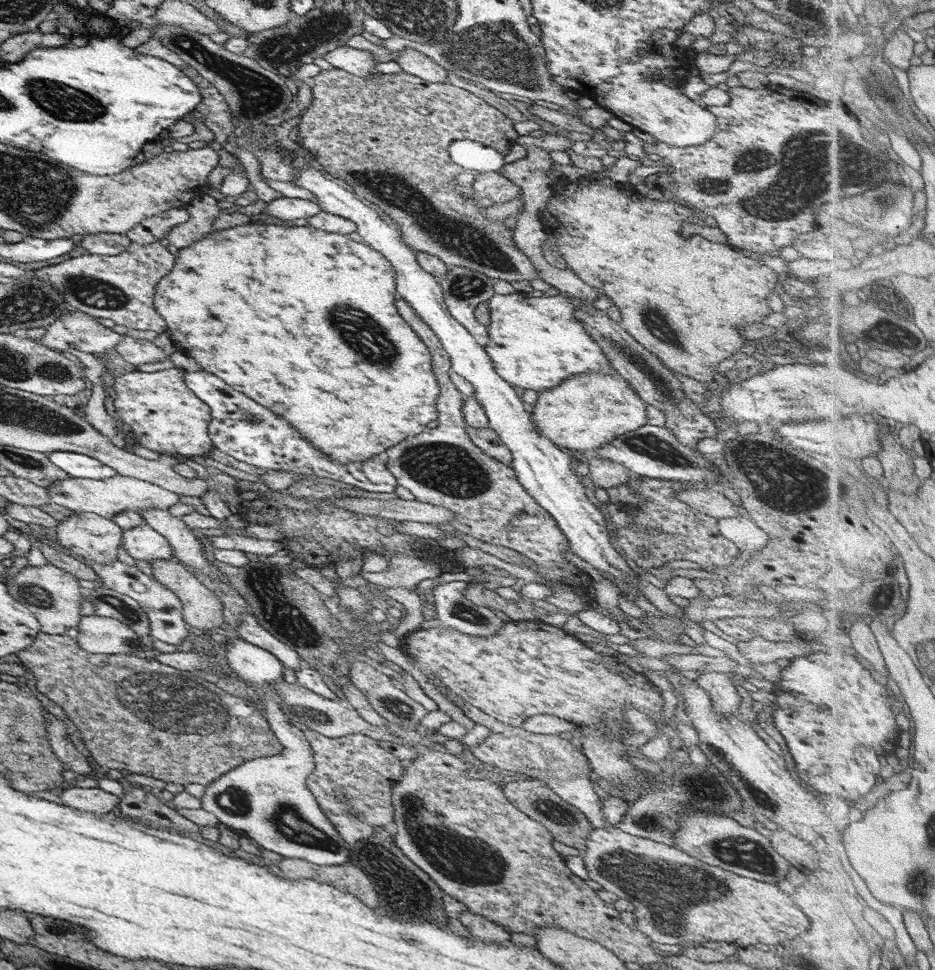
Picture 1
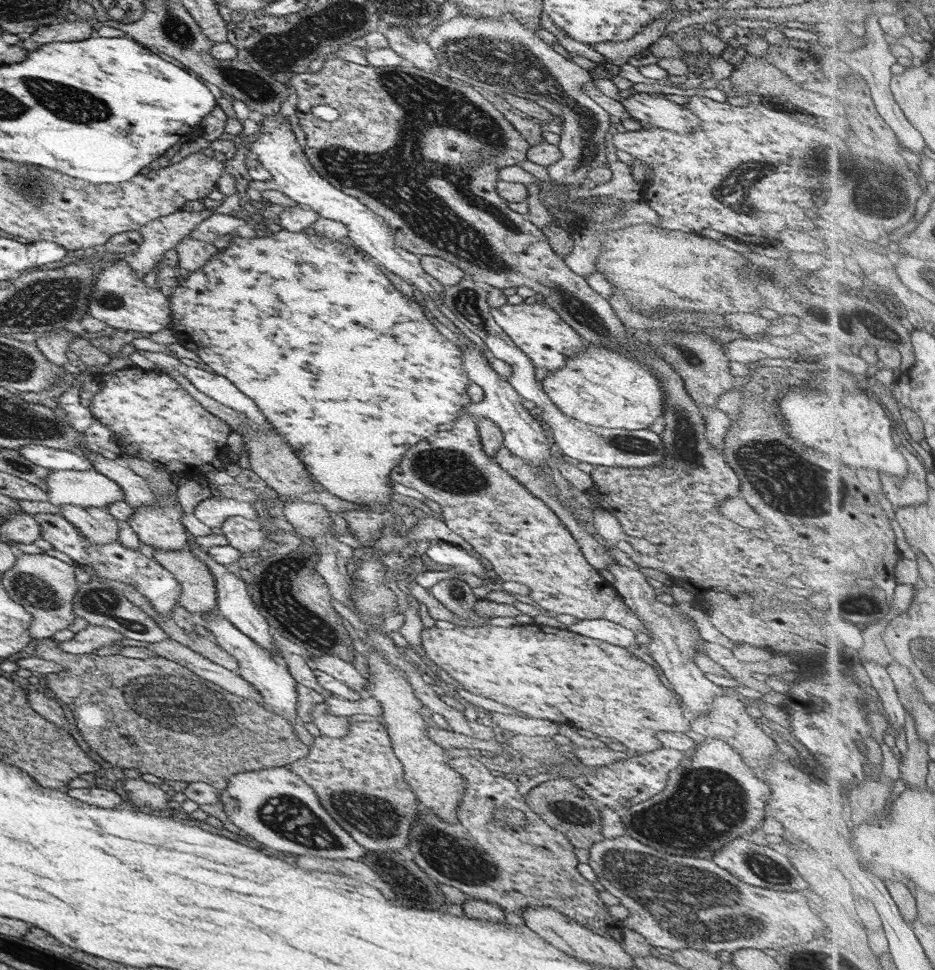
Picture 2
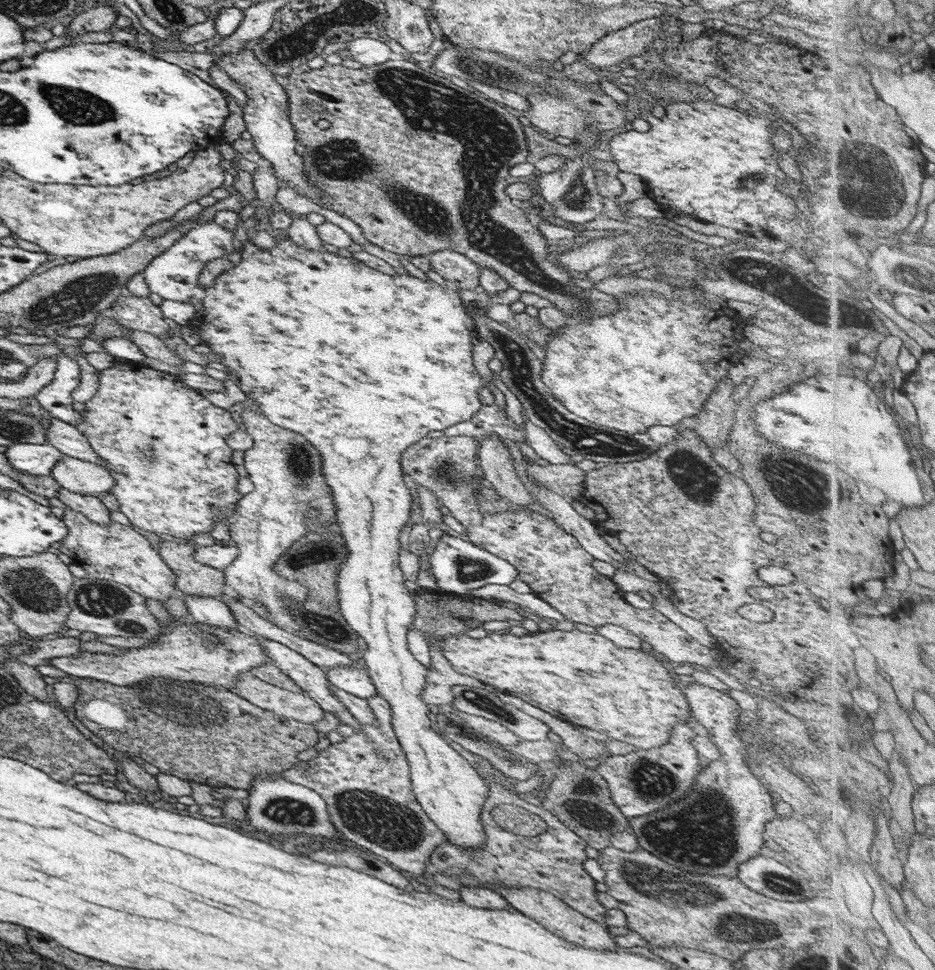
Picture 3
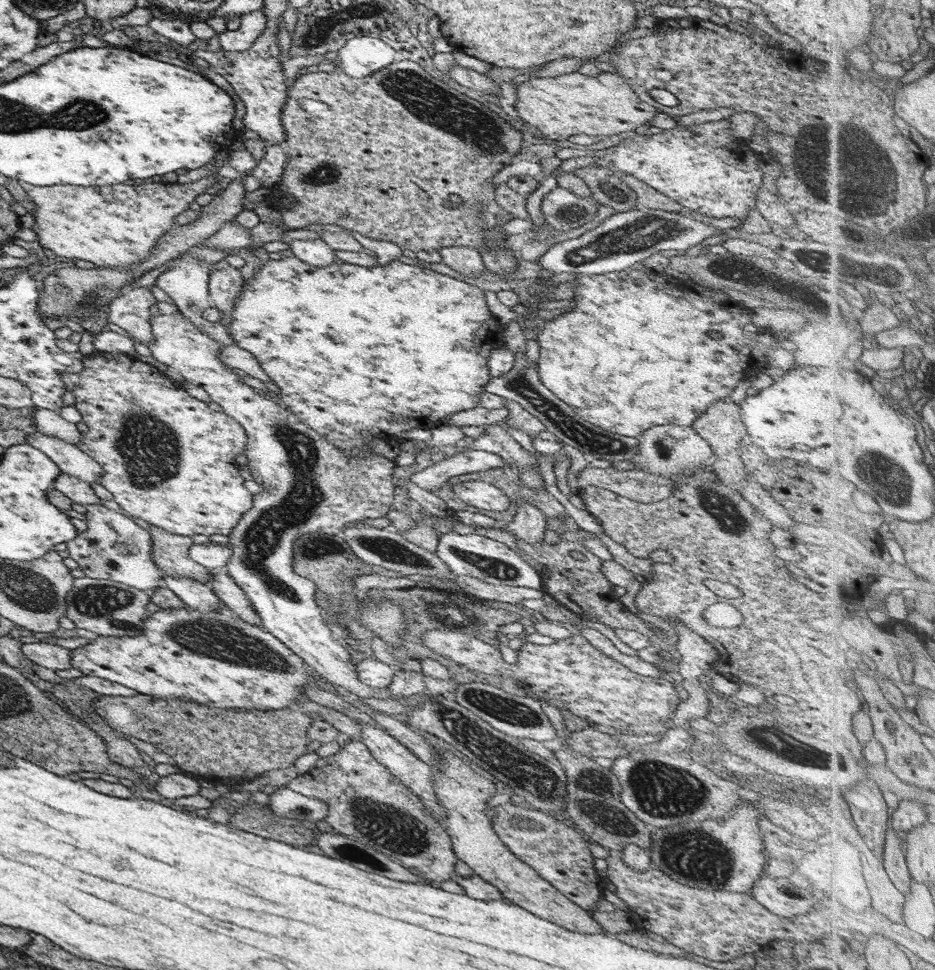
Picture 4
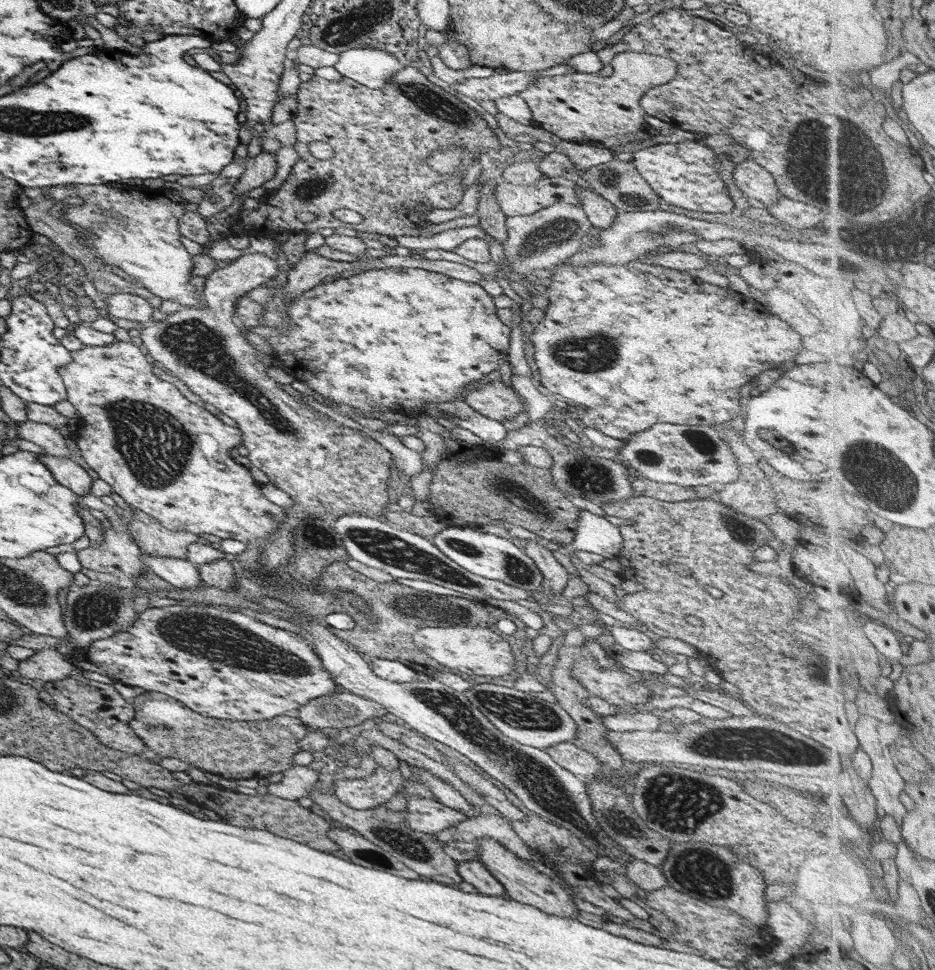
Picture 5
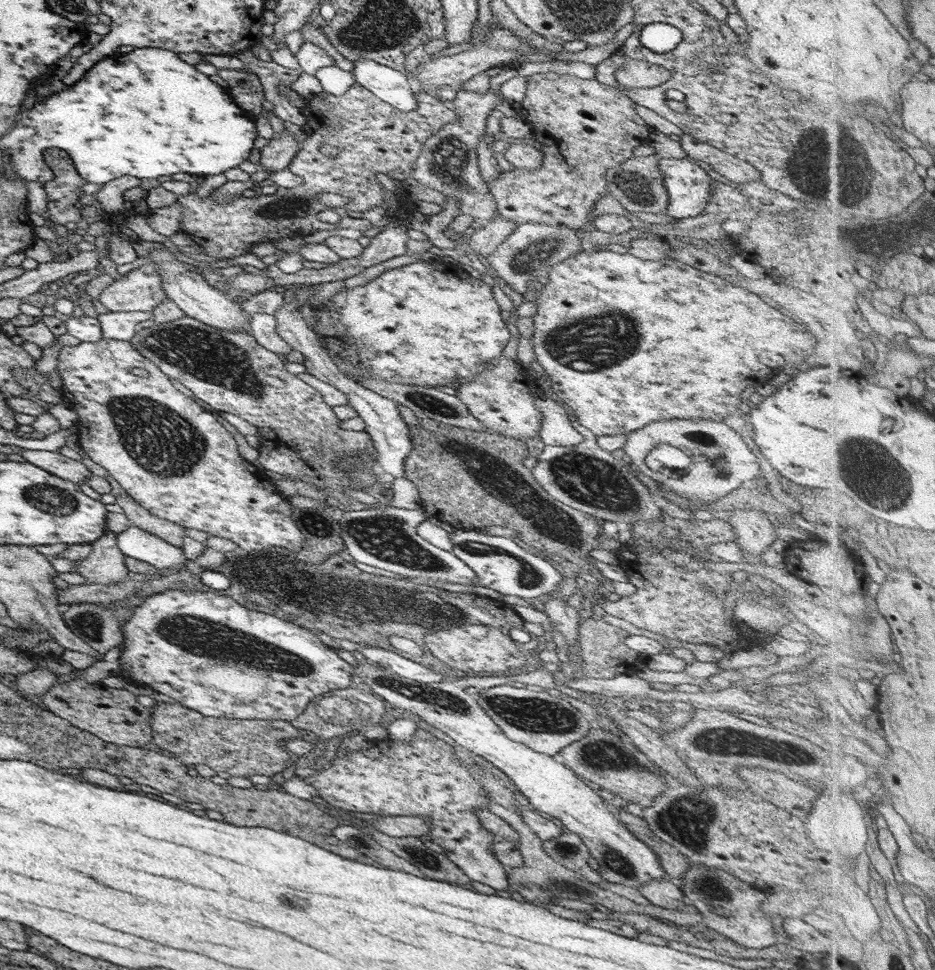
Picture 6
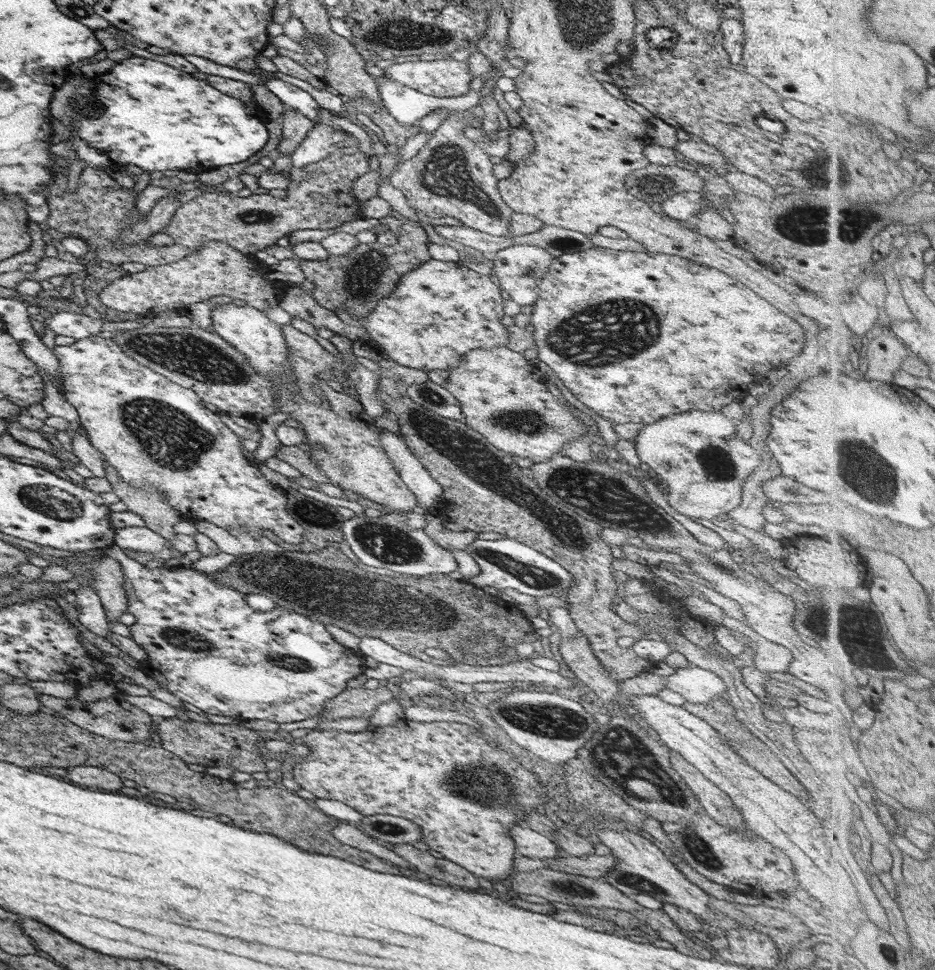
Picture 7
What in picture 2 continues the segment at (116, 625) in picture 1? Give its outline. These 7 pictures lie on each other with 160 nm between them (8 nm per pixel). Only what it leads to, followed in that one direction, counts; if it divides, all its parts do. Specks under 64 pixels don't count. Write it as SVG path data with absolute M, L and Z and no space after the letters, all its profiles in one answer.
M85 626L83 630L77 632L71 640L65 642L56 642L58 647L66 653L74 655L86 655L99 650L103 646L111 645L117 641L121 641L123 636L117 634L111 628L103 628L103 626Z

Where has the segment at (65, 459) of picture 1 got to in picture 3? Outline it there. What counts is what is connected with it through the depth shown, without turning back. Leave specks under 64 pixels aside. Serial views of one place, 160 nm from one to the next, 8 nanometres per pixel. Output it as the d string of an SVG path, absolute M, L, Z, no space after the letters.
M45 442L43 444L12 444L4 451L7 462L20 473L28 475L45 476L59 459L64 456L54 446Z

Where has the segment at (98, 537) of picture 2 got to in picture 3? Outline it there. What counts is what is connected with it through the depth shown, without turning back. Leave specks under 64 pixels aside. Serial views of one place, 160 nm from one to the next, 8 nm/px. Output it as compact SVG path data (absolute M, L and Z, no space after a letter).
M59 488L57 499L65 505L67 509L82 513L91 523L97 525L109 525L109 512L98 500L97 496L75 494L65 489Z

